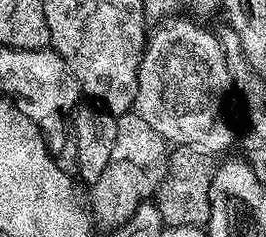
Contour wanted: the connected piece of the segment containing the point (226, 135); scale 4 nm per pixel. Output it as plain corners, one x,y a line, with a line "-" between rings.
168,16
154,27
143,52
139,65
139,87
134,109
172,147
188,146
202,150
204,154
218,156
231,142
231,130
219,122
223,114
223,98
219,90
232,89
231,70
227,67
227,57
218,37
210,34
203,26
189,22
185,16

